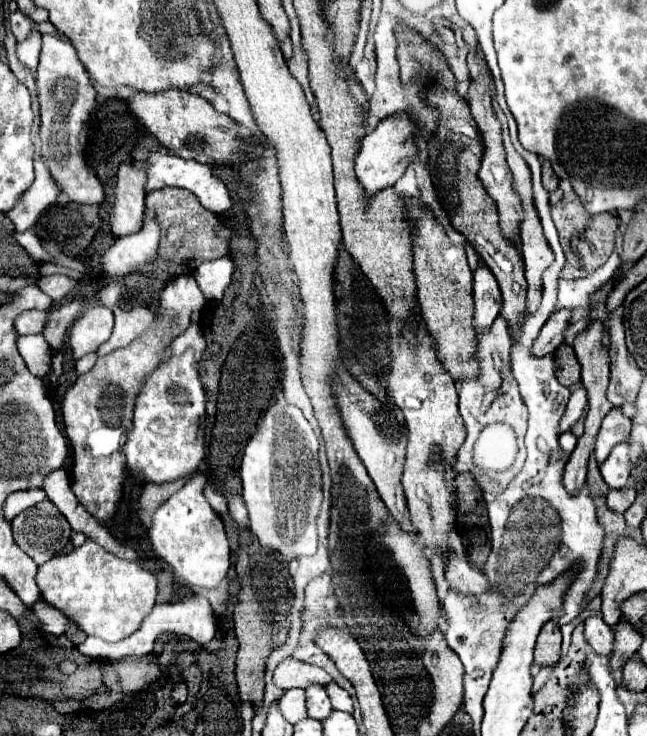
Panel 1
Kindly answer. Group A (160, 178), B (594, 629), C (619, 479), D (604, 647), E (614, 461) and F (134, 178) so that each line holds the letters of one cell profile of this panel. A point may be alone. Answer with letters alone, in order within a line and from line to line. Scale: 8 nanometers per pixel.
A
B D
C E
F

